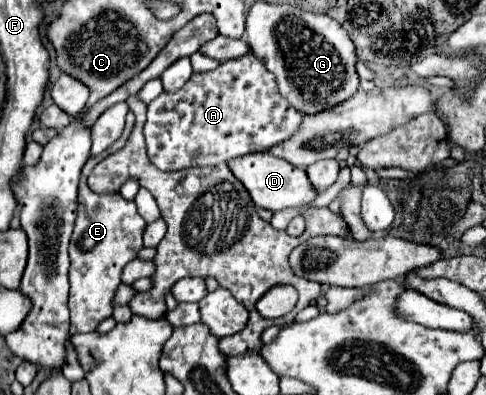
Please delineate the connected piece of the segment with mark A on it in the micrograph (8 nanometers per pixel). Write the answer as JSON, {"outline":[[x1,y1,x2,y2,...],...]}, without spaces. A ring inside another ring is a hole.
{"outline":[[254,54,222,62,216,70,192,74,178,92,162,92,148,104,148,120,144,126,148,156,160,170,182,170,190,166,216,166,220,162,240,158,252,152,264,152,284,142,298,130,302,114,278,92,276,78]]}

